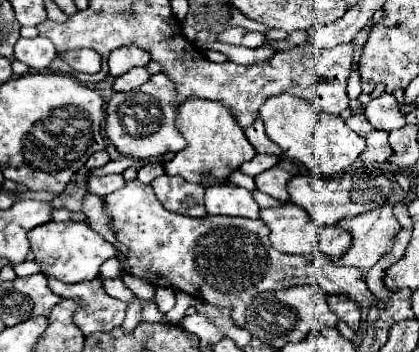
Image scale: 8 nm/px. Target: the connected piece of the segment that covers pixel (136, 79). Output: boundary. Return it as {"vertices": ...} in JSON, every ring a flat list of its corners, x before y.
{"vertices":[[133,68,123,76,117,76,113,80,113,92,131,92,139,88,143,82,149,80,149,74,145,68]]}

